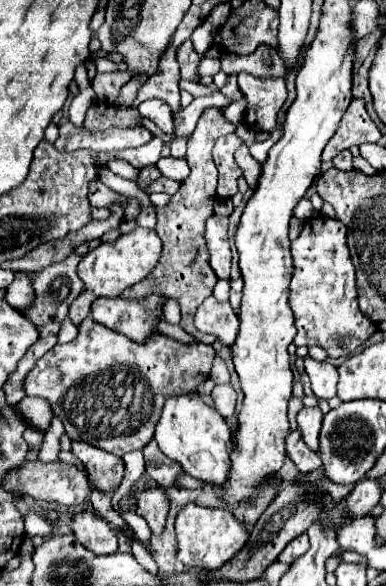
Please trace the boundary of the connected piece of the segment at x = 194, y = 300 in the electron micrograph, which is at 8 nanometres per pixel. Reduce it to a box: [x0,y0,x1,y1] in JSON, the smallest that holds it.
[123,107,235,343]

